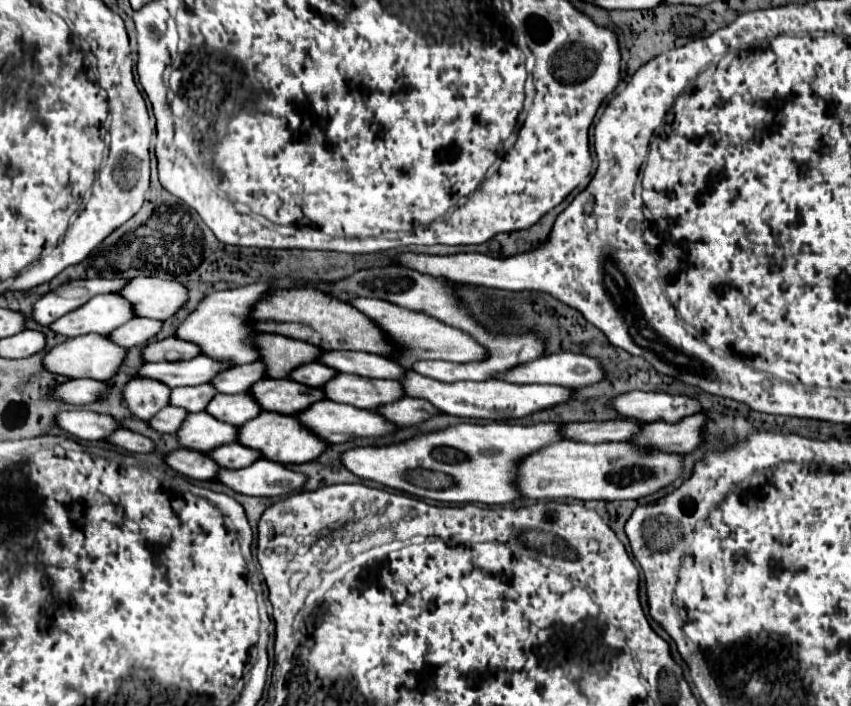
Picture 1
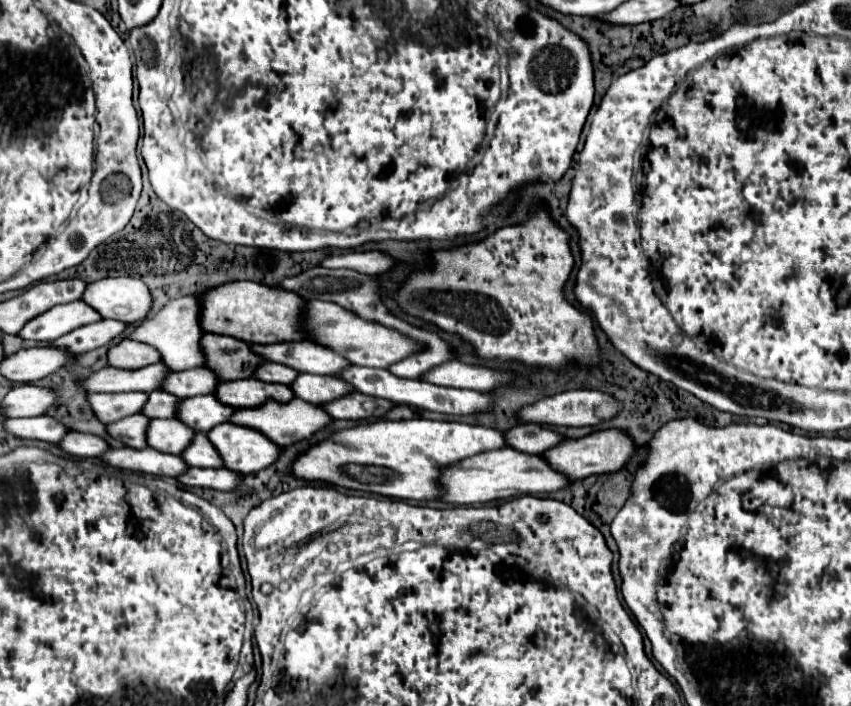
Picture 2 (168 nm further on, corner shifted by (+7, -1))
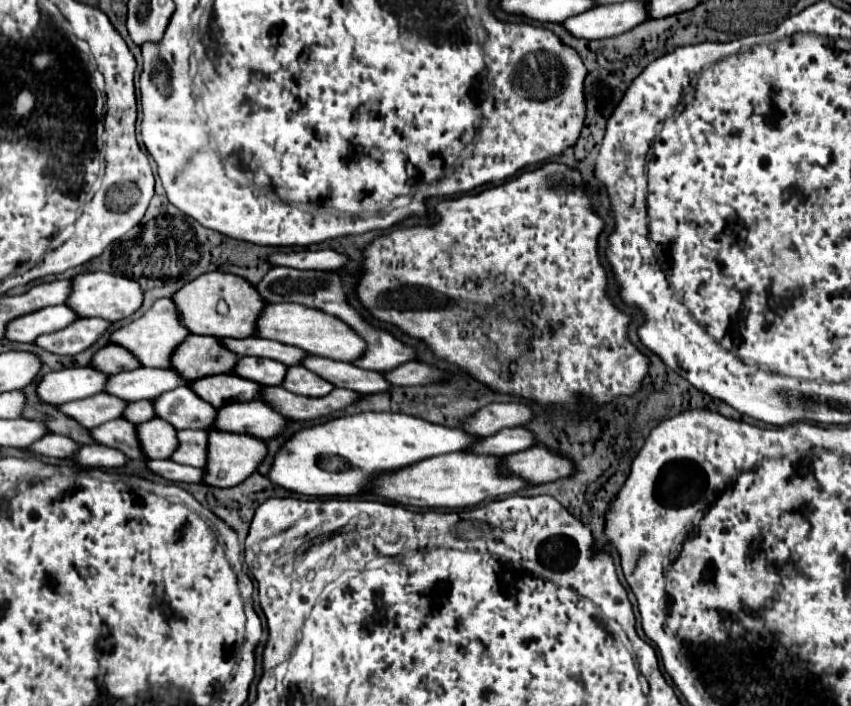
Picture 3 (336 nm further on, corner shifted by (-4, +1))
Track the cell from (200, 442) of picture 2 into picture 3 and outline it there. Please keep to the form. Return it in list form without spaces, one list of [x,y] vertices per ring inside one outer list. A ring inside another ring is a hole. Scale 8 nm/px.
[[[178,431],[180,447],[172,455],[172,461],[178,461],[180,465],[192,465],[202,467],[206,465],[206,447],[208,447],[208,431]]]

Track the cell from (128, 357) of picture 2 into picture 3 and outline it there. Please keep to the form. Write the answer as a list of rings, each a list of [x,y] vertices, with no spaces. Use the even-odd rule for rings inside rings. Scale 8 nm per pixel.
[[[106,345],[104,349],[100,349],[94,359],[92,359],[92,367],[102,371],[102,373],[108,373],[108,375],[114,375],[114,373],[122,373],[122,371],[132,371],[132,369],[138,369],[138,357],[134,357],[130,351],[122,349],[122,345]]]

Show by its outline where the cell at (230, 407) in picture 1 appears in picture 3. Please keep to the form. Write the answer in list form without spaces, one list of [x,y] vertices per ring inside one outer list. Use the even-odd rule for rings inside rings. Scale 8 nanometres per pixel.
[[[180,387],[170,393],[154,399],[158,417],[172,423],[176,429],[214,429],[214,407],[208,401],[202,401],[190,387]]]

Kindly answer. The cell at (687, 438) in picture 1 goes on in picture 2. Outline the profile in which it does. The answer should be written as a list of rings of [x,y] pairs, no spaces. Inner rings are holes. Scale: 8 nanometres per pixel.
[[[609,429],[609,431],[595,431],[583,439],[563,441],[563,443],[551,447],[549,451],[541,453],[541,457],[551,465],[553,471],[557,471],[557,473],[565,475],[569,481],[573,481],[573,479],[585,479],[595,473],[613,473],[629,461],[633,451],[635,451],[633,441],[623,431]]]

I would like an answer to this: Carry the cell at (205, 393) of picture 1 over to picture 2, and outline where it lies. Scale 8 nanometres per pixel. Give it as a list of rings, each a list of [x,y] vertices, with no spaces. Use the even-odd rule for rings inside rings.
[[[151,391],[141,413],[149,419],[153,417],[175,417],[175,407],[179,399],[175,395],[167,395],[165,391]]]

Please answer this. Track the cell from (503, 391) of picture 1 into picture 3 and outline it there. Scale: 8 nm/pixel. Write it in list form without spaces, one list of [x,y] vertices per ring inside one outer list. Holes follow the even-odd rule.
[[[310,355],[310,357],[304,359],[302,365],[306,369],[314,371],[316,375],[320,375],[322,379],[334,383],[336,387],[352,389],[352,391],[358,391],[358,393],[364,393],[364,395],[386,393],[386,391],[392,389],[390,381],[386,381],[386,377],[382,373],[368,371],[368,369],[358,369],[352,363]]]

